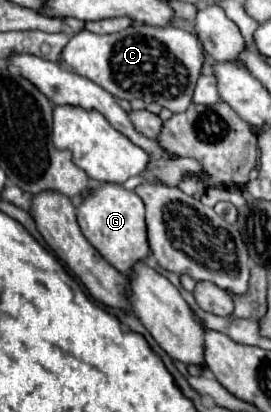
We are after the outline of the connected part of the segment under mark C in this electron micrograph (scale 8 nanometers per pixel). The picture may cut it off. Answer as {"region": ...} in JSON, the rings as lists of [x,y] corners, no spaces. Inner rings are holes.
{"region":[[[132,23],[132,27],[112,35],[96,35],[90,31],[76,33],[64,47],[62,59],[74,73],[92,79],[118,99],[154,101],[172,113],[180,113],[192,103],[192,91],[204,65],[204,49],[200,39],[196,39],[196,33],[186,29],[158,29]]]}

